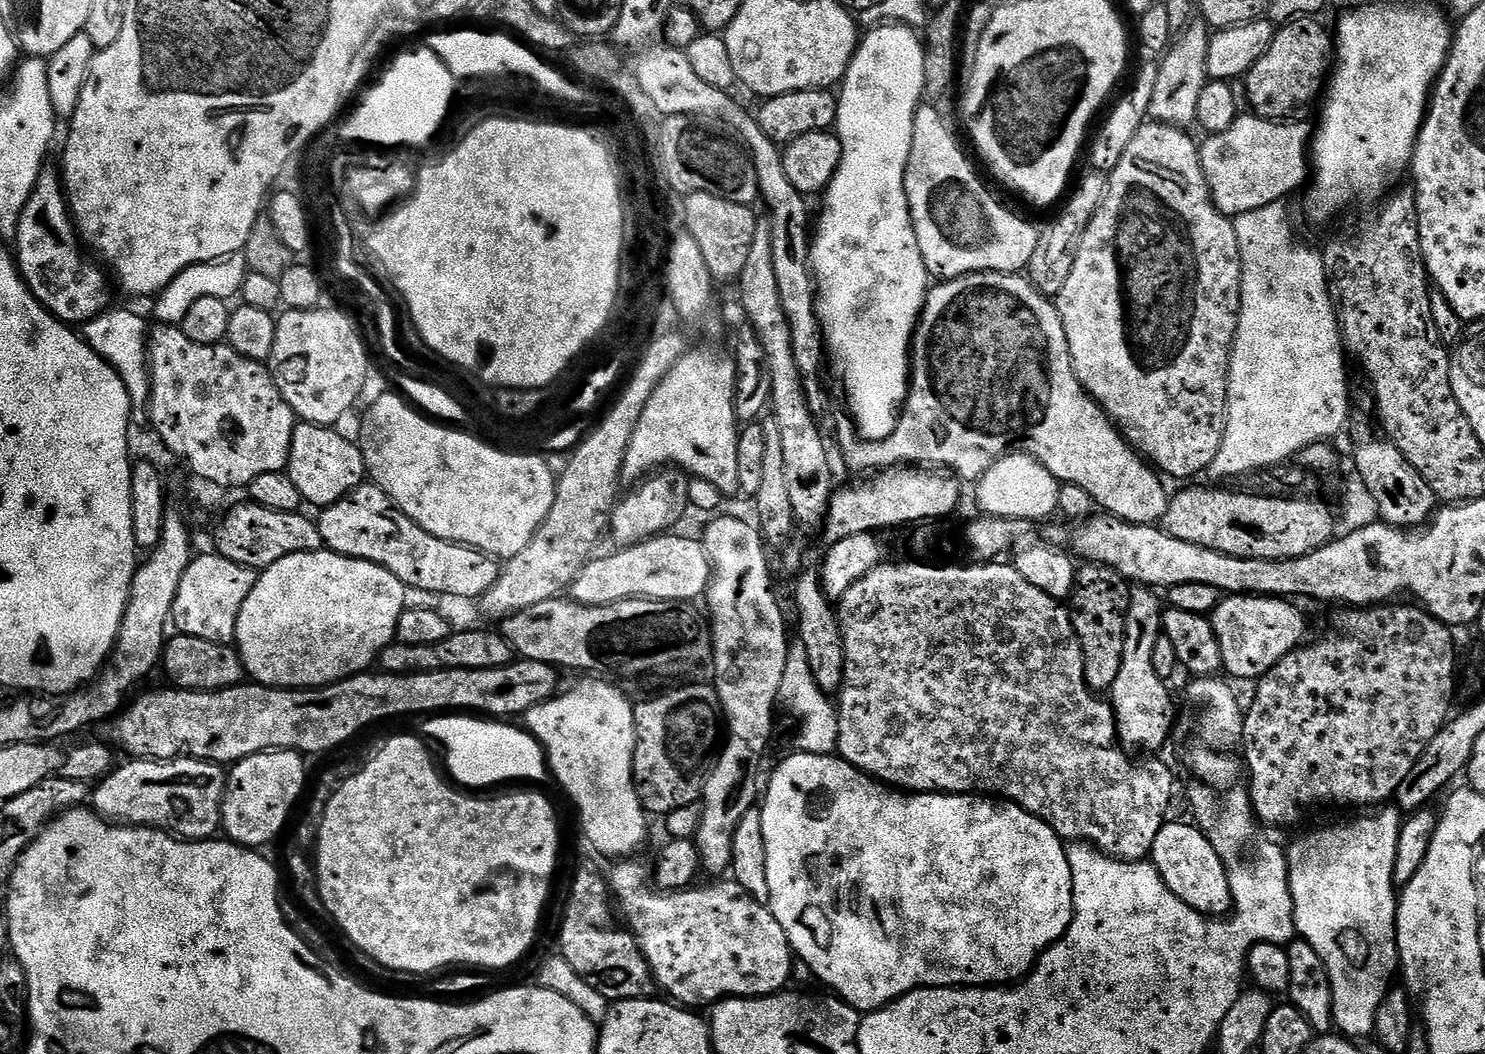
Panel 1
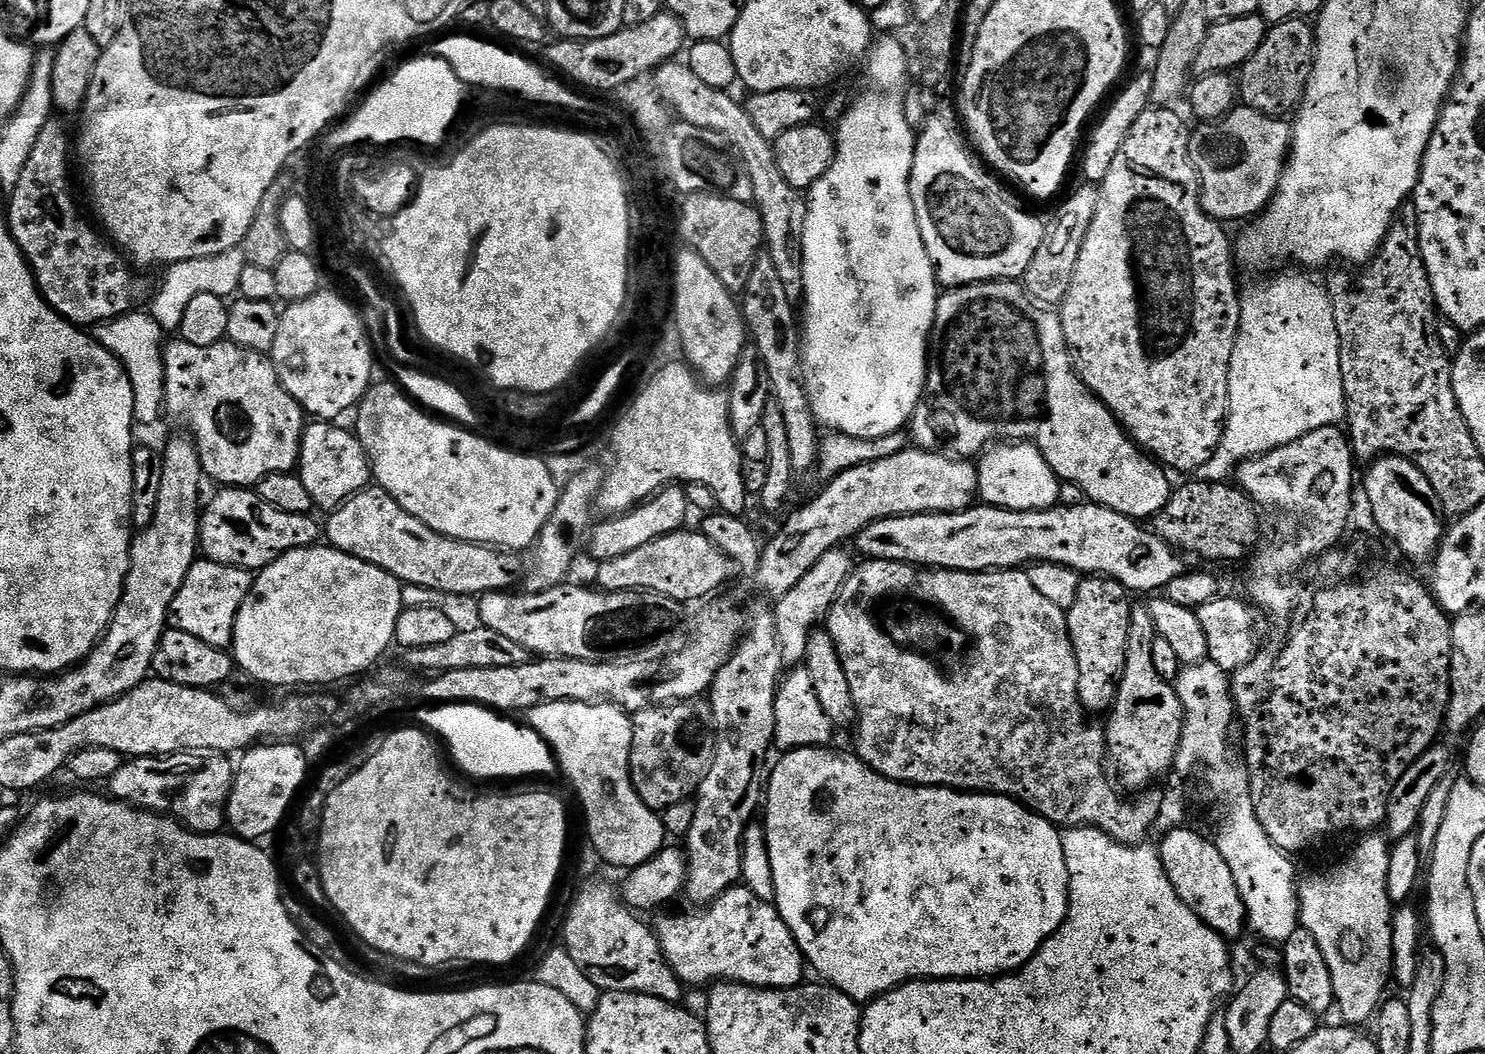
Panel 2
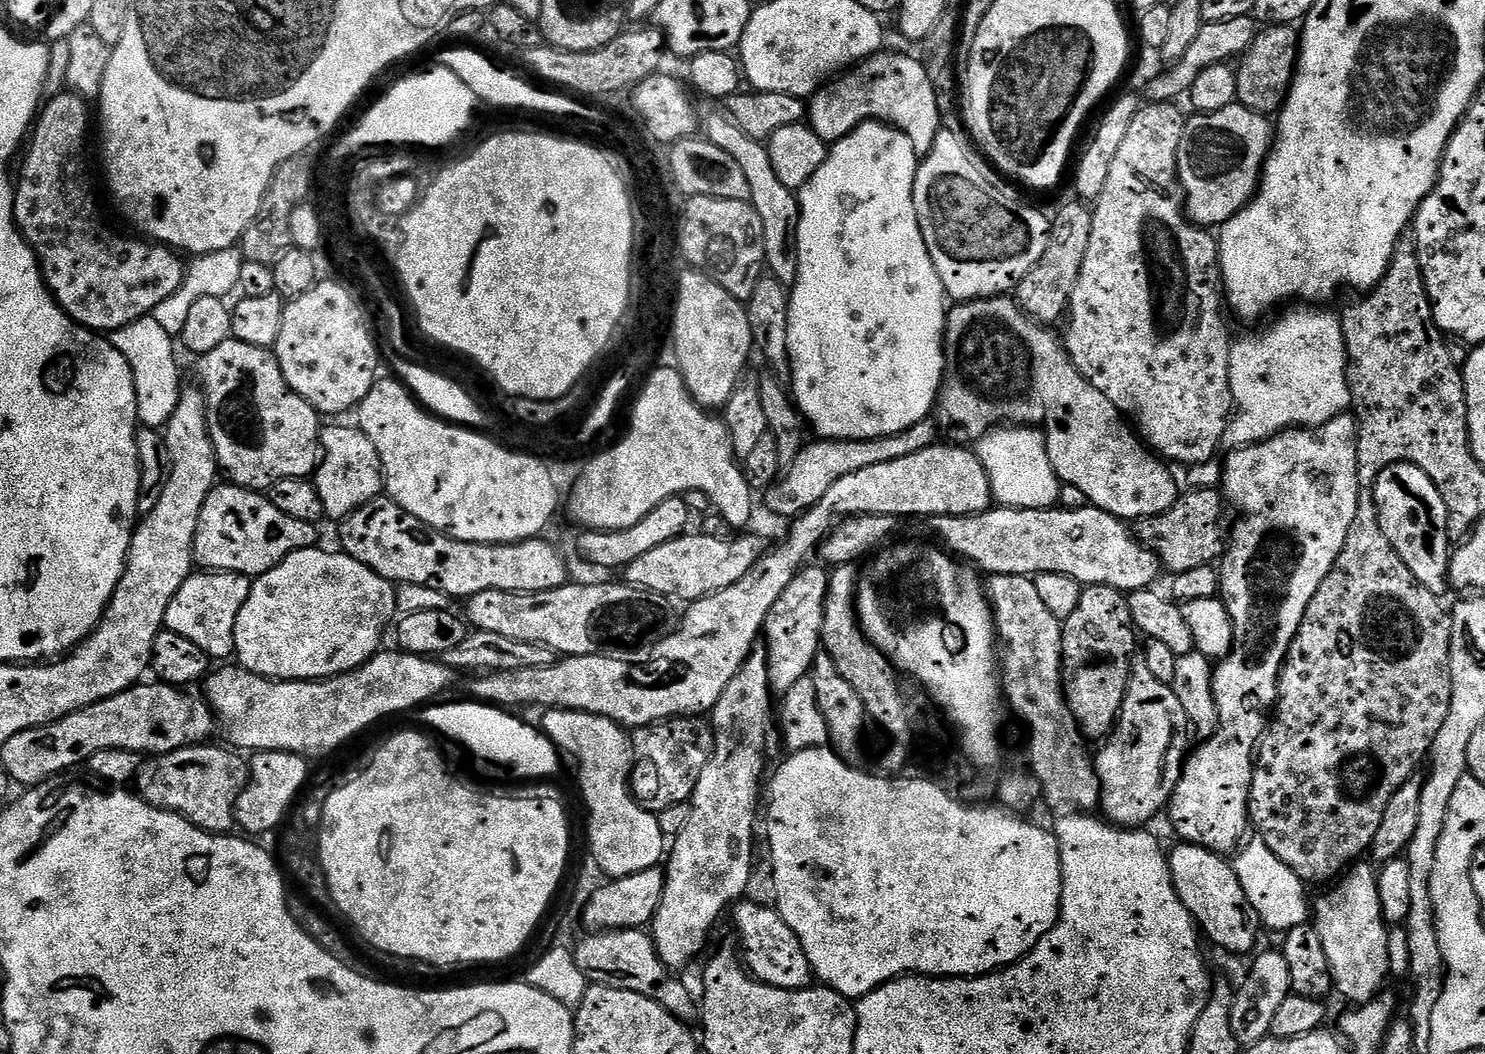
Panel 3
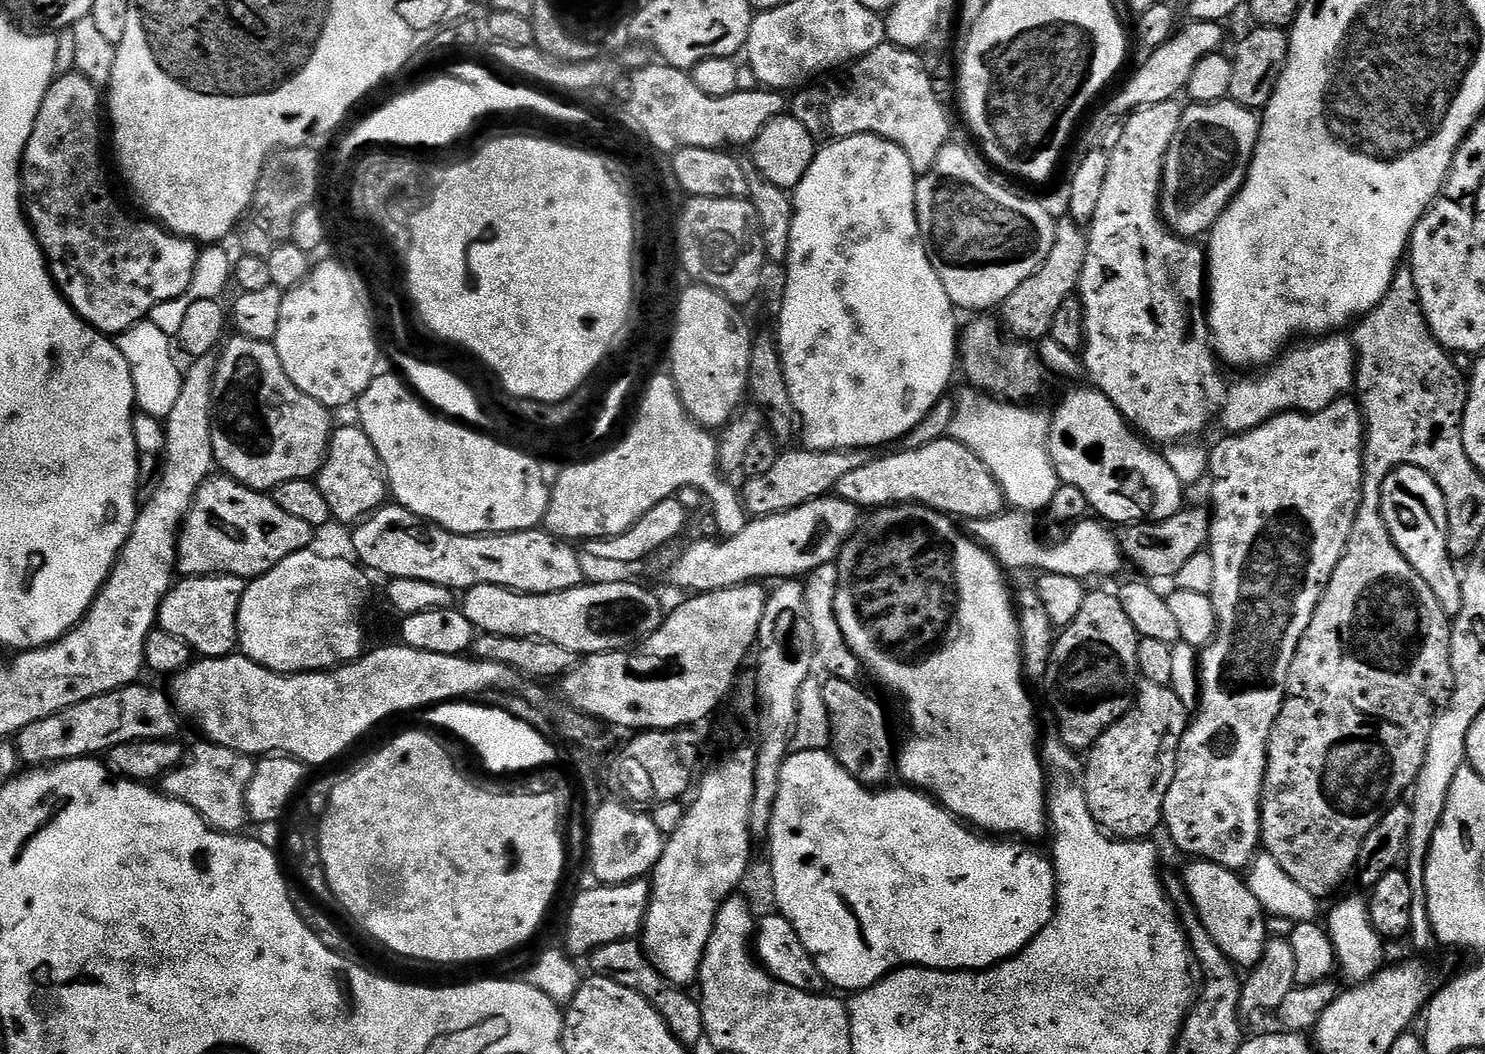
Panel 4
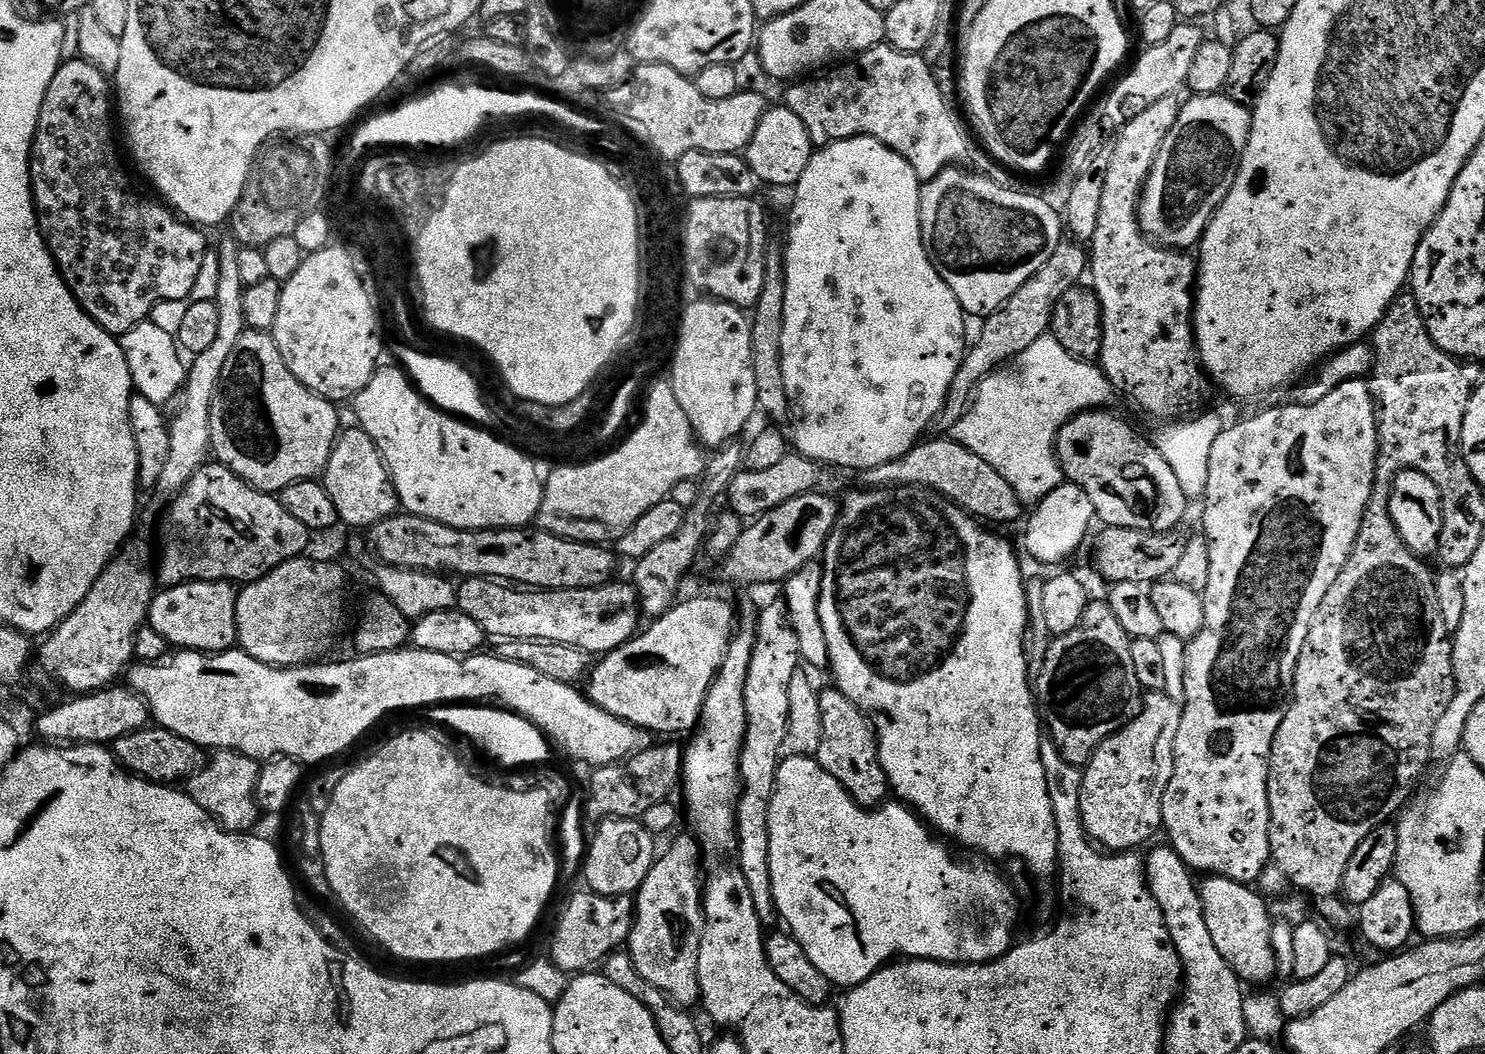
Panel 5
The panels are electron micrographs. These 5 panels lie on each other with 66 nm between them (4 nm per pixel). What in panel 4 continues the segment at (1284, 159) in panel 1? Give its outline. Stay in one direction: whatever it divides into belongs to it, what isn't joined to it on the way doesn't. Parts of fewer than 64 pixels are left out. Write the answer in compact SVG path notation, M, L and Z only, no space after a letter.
M1230 98L1213 104L1192 102L1185 107L1178 134L1174 134L1170 150L1166 150L1164 183L1160 185L1160 215L1177 236L1200 238L1200 235L1211 233L1228 203L1240 193L1256 144L1260 141L1260 121L1261 117L1253 109L1244 108Z

